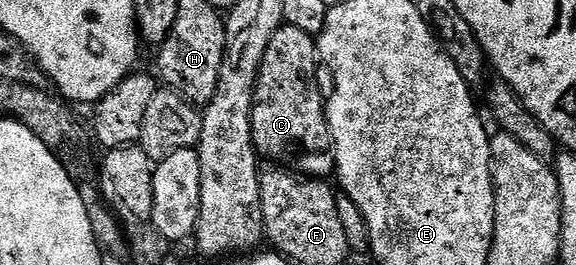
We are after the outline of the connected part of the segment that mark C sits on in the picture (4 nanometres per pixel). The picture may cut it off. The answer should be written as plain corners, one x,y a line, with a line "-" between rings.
285,24
280,30
271,36
271,44
267,44
267,52
263,56
263,64
259,68
257,77
257,89
253,92
253,145
262,159
270,158
270,163
280,164
296,173
304,174
311,178
328,179
334,173
335,163
333,161
333,137
329,134
329,122
325,119
326,99
321,98
321,86
317,83
317,66
319,67
319,51
314,35
303,32
299,28

